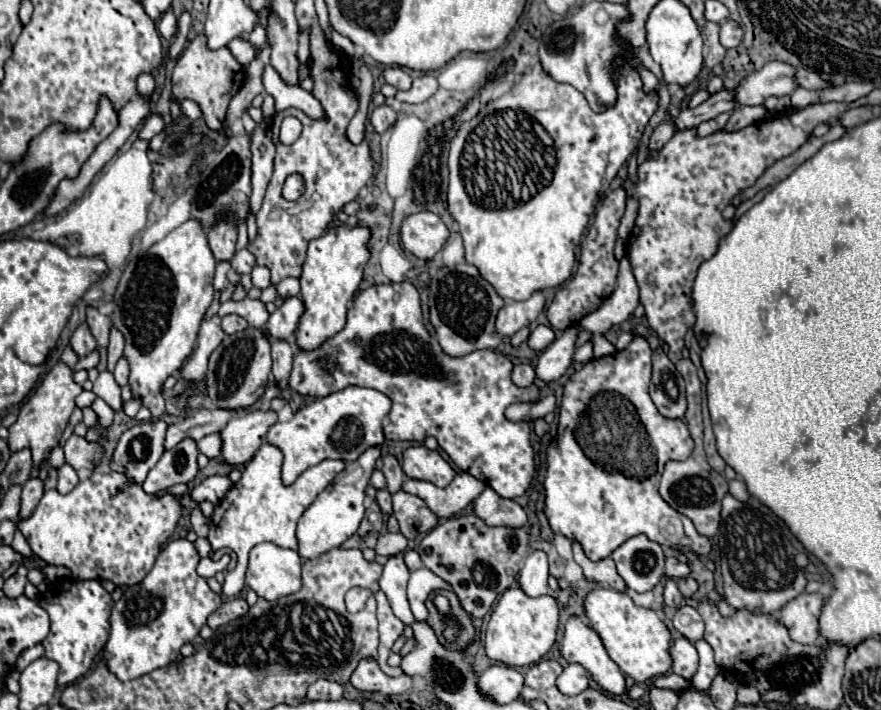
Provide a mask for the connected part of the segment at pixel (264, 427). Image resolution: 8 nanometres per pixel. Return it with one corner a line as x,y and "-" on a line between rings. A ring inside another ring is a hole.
250,412
246,416
230,418
230,424
222,428
222,462
230,466
244,466
248,460
254,458
258,448
264,442
266,432
270,426
278,422
276,412

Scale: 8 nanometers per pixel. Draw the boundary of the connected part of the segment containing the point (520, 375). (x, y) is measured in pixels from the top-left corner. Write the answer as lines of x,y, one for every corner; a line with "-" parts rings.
518,364
512,370
512,380
516,386
528,388
534,384
534,378
536,378
536,374
534,374
534,368
530,364

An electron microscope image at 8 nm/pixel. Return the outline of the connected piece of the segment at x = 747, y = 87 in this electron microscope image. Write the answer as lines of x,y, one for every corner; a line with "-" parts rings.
770,62
754,74
746,76
734,88
734,100
738,106
760,106
770,96
784,96
796,90
794,68
784,62

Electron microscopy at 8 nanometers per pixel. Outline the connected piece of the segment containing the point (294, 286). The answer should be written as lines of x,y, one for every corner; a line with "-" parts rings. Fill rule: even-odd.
284,278
284,280
276,286
276,292
278,292
280,298
292,298
292,296
298,296
298,294
300,294
298,278

